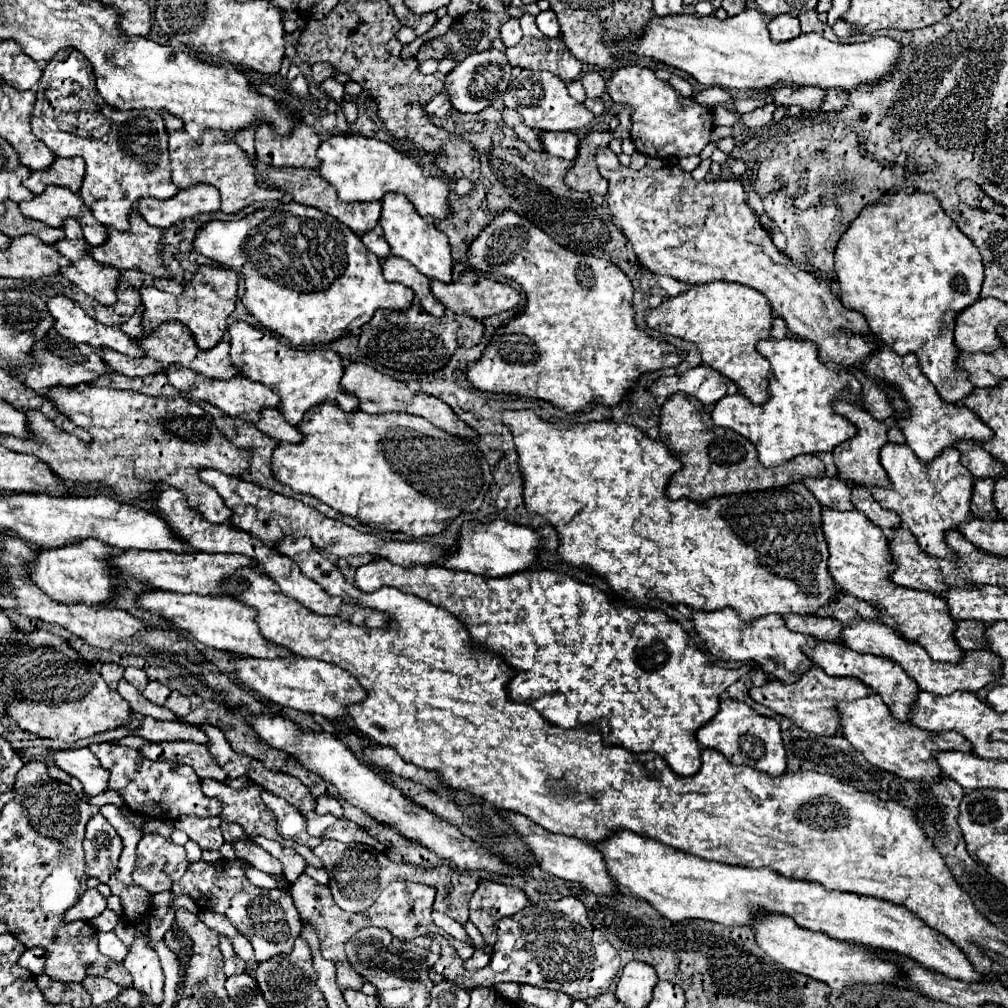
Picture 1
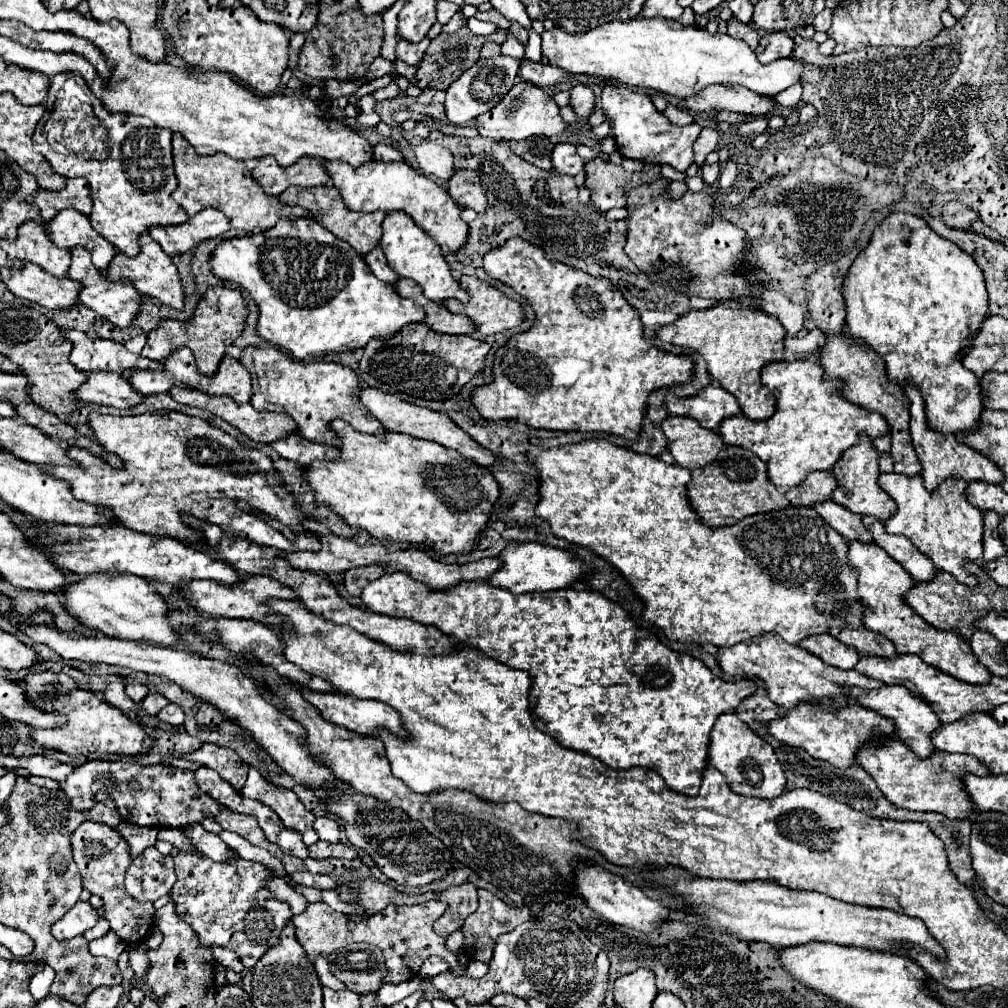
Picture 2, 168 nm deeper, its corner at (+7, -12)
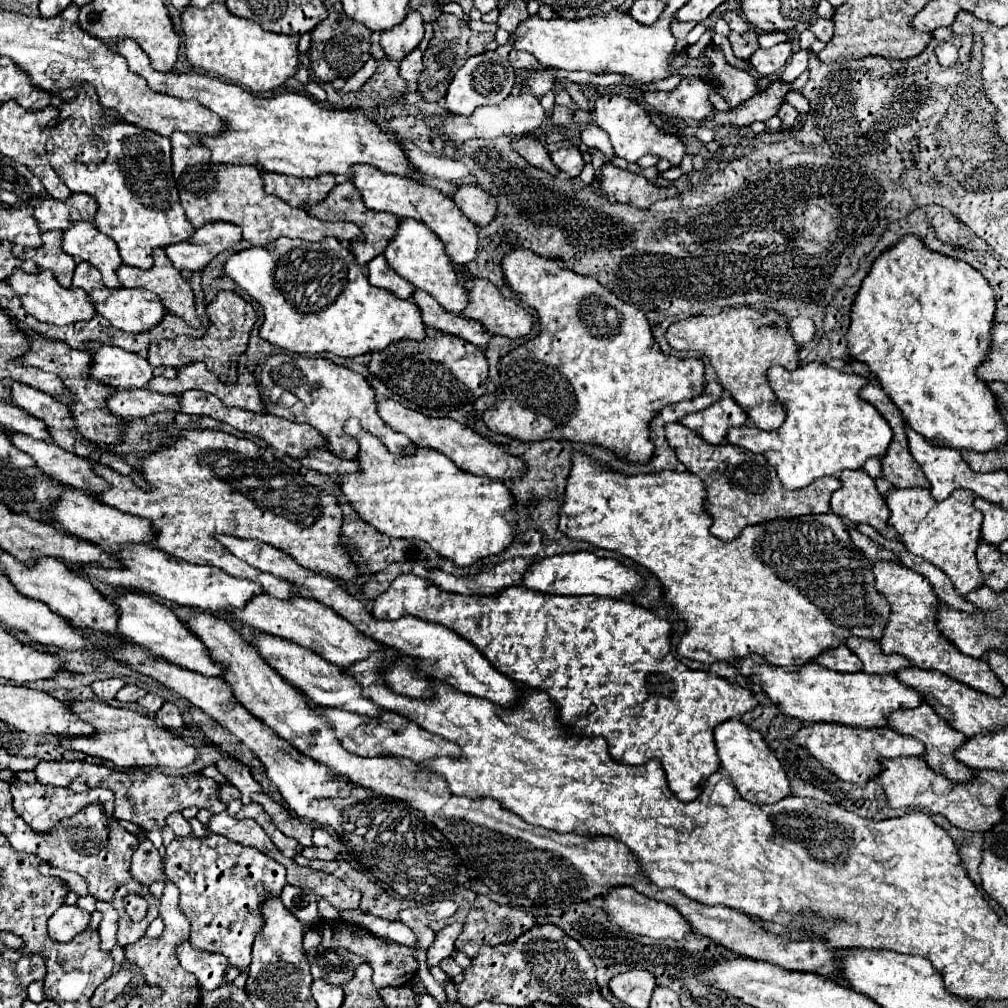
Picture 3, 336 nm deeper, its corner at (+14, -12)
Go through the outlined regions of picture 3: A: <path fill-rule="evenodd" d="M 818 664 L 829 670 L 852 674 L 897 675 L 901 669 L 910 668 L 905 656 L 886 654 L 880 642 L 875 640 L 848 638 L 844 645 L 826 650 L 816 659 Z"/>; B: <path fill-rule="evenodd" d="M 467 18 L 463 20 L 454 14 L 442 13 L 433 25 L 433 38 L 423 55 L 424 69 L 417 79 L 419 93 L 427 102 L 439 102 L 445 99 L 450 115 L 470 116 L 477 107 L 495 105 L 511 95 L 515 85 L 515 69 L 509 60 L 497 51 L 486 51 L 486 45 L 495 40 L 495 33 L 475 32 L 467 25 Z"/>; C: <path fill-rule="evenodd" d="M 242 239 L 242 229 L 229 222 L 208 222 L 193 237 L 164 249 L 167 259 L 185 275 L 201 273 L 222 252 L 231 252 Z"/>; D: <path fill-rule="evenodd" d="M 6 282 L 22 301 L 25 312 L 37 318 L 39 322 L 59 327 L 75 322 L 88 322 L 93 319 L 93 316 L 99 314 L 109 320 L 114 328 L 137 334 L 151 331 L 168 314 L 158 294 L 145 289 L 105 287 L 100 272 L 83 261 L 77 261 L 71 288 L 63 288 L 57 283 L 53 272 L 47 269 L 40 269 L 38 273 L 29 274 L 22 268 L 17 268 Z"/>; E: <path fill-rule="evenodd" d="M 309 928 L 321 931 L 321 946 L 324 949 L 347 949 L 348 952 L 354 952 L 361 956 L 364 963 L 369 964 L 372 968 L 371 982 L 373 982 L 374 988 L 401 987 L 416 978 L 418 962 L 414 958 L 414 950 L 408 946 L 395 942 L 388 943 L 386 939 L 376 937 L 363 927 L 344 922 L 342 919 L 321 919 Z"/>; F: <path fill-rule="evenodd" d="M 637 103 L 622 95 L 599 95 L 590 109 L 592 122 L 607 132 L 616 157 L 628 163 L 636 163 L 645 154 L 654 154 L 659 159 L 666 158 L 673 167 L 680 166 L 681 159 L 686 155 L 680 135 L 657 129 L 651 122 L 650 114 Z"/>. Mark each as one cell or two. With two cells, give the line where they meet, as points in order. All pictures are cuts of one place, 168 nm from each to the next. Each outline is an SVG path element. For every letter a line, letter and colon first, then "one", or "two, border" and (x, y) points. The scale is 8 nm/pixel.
A: two, border (844, 645), (860, 660), (862, 671)
B: two, border (485, 51), (472, 55), (455, 72), (446, 87), (444, 97)
C: one
D: two, border (72, 287), (80, 287), (86, 293), (93, 303), (96, 313)
E: one
F: one

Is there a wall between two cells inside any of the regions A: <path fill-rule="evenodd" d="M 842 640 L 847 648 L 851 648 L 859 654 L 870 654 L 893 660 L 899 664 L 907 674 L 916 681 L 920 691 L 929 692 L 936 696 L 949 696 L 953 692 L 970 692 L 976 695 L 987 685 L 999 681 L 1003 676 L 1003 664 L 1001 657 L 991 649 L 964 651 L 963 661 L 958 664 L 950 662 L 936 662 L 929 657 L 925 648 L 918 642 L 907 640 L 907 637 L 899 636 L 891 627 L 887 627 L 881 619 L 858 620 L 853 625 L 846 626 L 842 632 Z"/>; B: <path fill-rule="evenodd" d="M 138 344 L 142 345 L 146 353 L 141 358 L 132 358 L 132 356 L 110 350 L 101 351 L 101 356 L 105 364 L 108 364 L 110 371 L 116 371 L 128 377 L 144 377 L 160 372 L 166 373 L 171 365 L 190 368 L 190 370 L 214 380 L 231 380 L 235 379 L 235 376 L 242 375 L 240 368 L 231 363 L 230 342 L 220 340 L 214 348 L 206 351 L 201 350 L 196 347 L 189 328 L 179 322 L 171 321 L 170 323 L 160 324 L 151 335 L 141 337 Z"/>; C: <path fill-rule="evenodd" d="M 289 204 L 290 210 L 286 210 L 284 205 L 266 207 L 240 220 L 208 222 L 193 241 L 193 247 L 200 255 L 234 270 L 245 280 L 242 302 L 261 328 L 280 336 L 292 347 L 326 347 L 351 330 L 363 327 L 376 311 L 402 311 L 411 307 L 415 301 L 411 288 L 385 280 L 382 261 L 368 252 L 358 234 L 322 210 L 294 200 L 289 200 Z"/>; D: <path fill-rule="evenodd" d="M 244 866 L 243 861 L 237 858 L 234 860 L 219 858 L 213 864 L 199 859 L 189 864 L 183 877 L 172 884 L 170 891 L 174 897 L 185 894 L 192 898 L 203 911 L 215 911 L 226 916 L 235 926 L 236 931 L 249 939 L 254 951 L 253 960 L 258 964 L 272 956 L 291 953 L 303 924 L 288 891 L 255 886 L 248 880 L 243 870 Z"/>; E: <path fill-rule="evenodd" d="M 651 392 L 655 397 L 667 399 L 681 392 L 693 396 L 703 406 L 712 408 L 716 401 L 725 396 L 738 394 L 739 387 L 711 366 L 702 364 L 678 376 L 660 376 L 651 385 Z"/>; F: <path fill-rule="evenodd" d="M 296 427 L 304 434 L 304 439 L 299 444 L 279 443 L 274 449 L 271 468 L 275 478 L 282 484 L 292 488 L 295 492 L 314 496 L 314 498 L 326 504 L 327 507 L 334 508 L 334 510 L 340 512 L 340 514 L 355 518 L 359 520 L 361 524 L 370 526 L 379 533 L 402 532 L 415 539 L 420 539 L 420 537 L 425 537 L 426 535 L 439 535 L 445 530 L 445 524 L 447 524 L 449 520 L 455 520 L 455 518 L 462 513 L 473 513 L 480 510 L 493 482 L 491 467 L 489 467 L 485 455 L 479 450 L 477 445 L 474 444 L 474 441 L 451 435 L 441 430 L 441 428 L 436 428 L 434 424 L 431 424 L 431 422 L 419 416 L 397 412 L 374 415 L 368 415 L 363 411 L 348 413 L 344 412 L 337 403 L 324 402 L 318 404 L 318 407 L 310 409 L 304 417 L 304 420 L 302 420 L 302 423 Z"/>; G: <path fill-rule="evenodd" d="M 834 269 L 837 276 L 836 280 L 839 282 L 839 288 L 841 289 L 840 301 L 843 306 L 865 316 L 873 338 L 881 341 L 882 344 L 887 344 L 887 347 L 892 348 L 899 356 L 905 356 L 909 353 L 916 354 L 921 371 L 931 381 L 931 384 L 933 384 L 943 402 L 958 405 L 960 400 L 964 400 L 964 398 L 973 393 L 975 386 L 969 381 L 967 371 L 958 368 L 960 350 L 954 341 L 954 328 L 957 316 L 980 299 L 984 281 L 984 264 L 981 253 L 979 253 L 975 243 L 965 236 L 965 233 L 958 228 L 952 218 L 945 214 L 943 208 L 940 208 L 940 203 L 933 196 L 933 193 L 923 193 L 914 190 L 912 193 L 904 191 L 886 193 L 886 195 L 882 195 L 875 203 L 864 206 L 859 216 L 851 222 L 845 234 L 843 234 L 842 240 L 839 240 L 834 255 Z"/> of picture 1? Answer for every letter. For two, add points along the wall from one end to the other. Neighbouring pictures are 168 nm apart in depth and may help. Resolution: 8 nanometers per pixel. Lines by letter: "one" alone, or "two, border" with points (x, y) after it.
A: one
B: one
C: one
D: one
E: one
F: one
G: one

